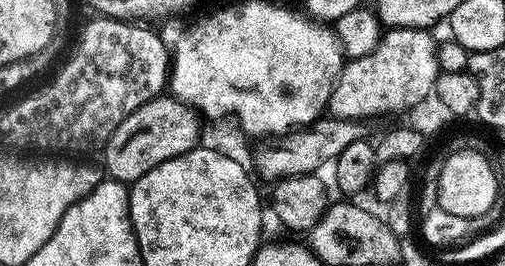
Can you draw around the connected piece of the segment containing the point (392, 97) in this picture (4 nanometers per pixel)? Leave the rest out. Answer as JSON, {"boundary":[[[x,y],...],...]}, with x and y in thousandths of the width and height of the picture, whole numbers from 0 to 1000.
{"boundary":[[[776,109],[758,135],[745,192],[677,248],[665,316],[653,338],[651,421],[663,444],[715,459],[754,425],[802,429],[859,327],[869,263],[857,120],[842,109]]]}

